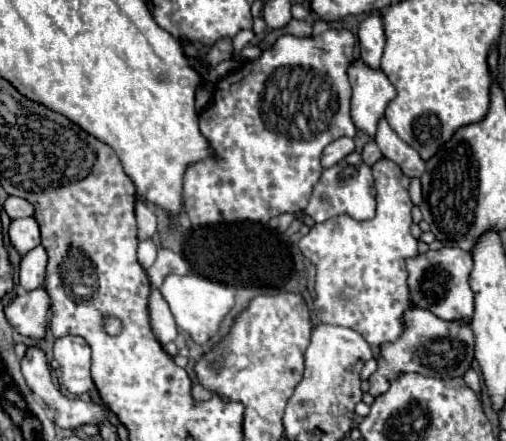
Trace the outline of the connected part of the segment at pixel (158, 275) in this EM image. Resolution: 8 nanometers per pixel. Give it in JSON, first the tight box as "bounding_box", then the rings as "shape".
{"bounding_box":[146,249,190,287],"shape":[[[158,249],[156,263],[146,269],[148,279],[154,287],[160,287],[168,275],[186,275],[190,266],[181,253],[175,253],[170,249]]]}

